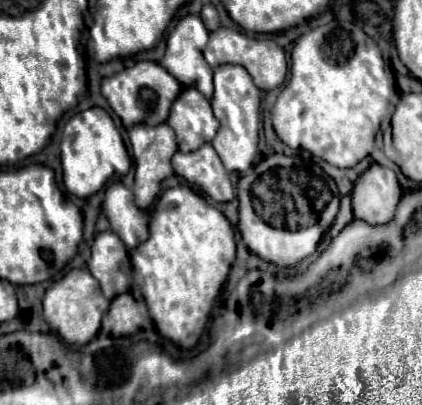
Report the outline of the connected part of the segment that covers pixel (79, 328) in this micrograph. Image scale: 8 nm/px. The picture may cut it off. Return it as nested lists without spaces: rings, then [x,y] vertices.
[[[74,268],[64,278],[54,282],[44,294],[44,320],[60,334],[68,344],[88,344],[100,328],[100,320],[106,314],[110,300],[104,298],[98,280],[86,268]]]

